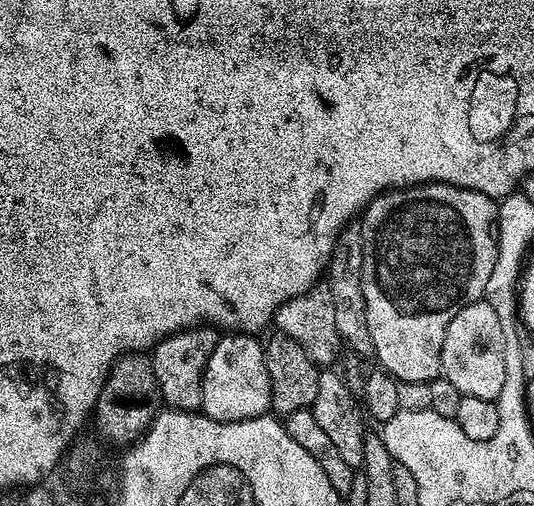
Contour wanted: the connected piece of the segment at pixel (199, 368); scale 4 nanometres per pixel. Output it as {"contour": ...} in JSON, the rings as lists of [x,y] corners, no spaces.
{"contour":[[[202,324],[169,334],[153,347],[151,361],[157,381],[157,392],[160,401],[168,409],[188,410],[190,412],[201,410],[203,372],[207,368],[207,360],[211,360],[211,352],[217,347],[218,337],[218,327]]]}

